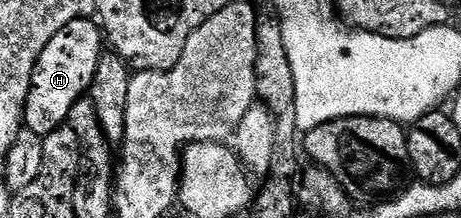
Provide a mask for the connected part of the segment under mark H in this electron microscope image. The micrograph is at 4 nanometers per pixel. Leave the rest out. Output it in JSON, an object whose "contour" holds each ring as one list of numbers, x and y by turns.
{"contour":[[90,18,68,22,68,26,64,26,64,30,60,30,60,34,56,34,56,38,52,38,52,42,48,42,48,46,44,46,34,67,32,86,28,90,24,117,25,131,43,137,52,134,52,130,63,127,69,121,72,106,76,106,76,102,89,93,96,74,96,66,103,51,104,33,101,27]]}

